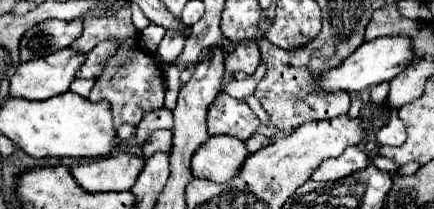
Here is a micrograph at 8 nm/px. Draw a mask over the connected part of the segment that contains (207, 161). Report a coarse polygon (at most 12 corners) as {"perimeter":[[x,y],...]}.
{"perimeter":[[210,136],[192,174],[228,182],[248,154],[238,138]]}

